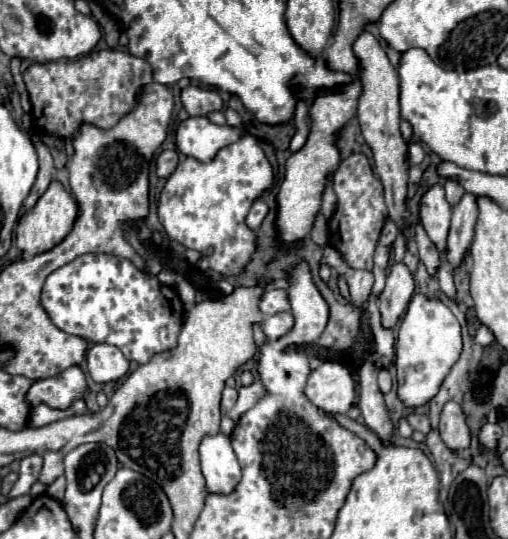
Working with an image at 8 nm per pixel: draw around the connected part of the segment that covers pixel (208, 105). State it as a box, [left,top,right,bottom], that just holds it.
[181,86,223,116]

